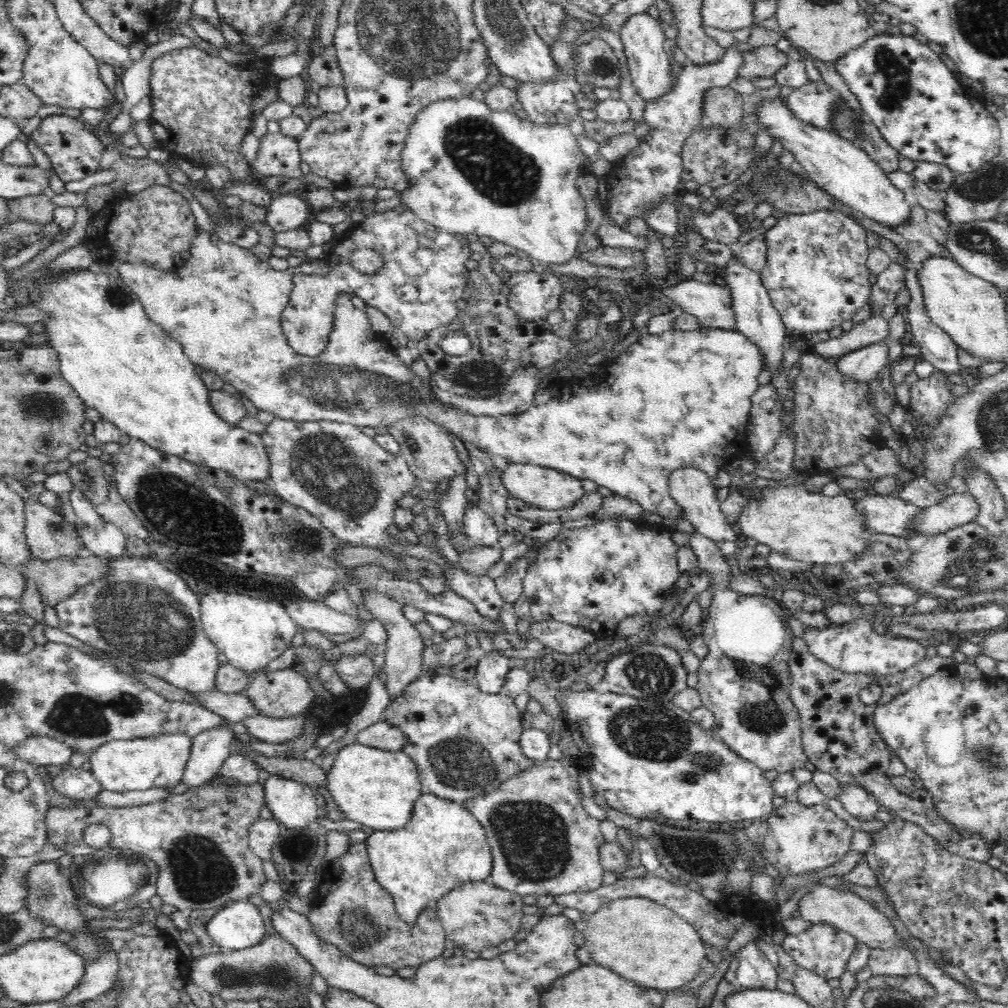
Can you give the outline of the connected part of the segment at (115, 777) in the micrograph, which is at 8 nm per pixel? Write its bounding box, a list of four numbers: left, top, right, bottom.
[90,733,192,792]

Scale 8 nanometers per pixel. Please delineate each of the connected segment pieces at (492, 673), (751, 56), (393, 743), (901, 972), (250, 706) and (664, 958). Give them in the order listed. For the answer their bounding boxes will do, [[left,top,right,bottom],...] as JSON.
[[474,650,510,693],[736,45,788,82],[357,720,405,752],[867,946,918,976],[199,689,261,722],[583,897,705,992]]

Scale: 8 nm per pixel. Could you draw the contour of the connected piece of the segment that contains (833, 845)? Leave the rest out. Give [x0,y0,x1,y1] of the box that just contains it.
[762,796,854,874]

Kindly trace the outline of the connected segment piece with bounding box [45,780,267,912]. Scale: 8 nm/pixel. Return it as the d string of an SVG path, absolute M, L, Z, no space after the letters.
M234 780L233 784L202 784L168 799L122 808L51 807L46 816L47 842L72 856L90 858L96 851L84 841L84 828L90 824L104 824L111 832L109 845L115 852L148 856L158 868L157 895L165 908L186 912L223 907L229 901L246 901L260 895L267 881L265 863L249 847L249 828L261 819L262 807L267 806L265 784L246 785Z

